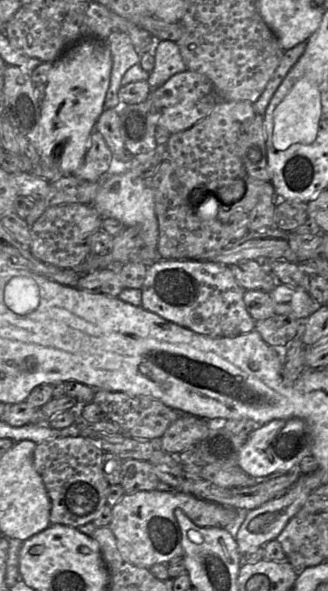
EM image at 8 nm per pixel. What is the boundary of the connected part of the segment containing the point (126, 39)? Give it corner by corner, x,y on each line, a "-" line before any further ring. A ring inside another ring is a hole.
121,31
111,32
107,38
107,45
112,57
112,71
104,107
119,110
122,106
118,95
121,81
129,68
139,64
140,54
136,51
130,37

